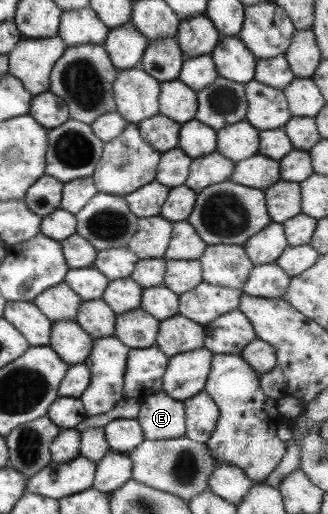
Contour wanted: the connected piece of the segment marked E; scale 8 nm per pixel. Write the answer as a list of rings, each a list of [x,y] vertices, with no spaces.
[[[162,391],[147,395],[141,399],[135,421],[140,425],[145,440],[176,439],[185,433],[184,405]]]

